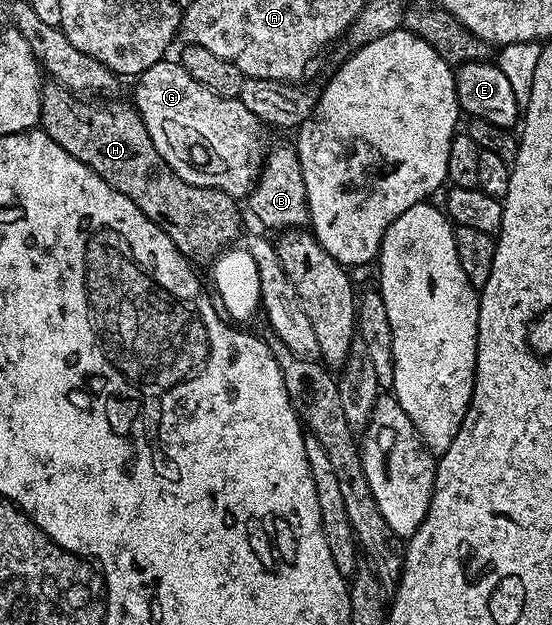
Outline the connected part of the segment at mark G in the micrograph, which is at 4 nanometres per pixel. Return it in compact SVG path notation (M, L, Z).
M163 60L137 75L132 105L142 118L144 128L171 170L180 180L193 186L222 190L235 200L242 200L252 189L250 153L254 150L256 117L240 98L216 96L204 84L196 84L177 61Z

